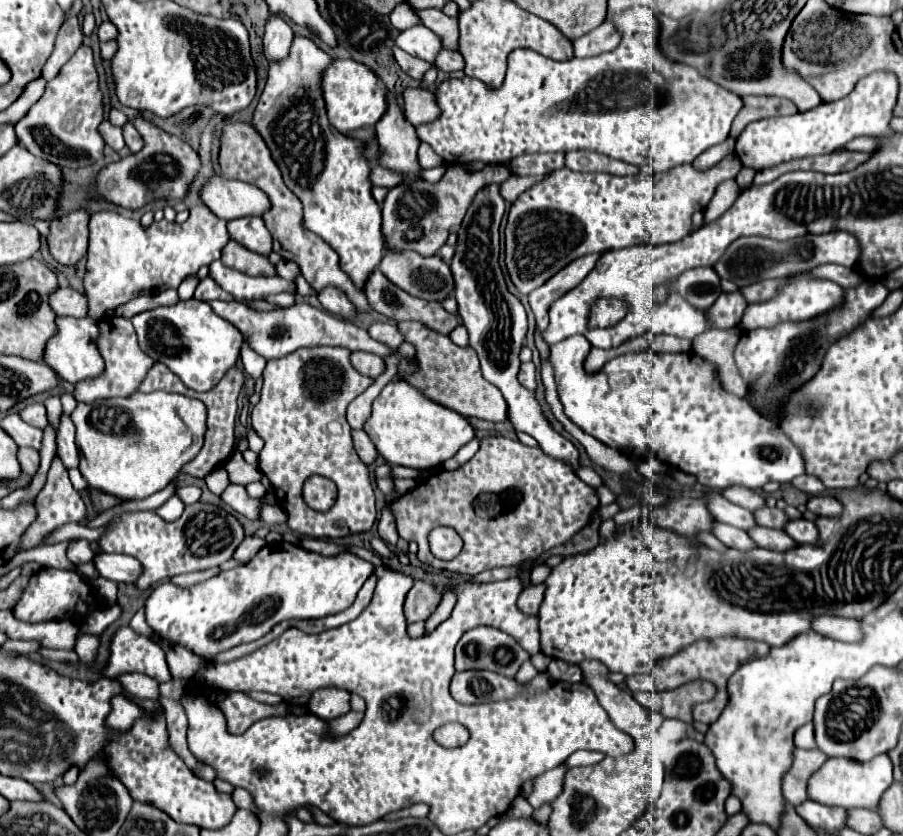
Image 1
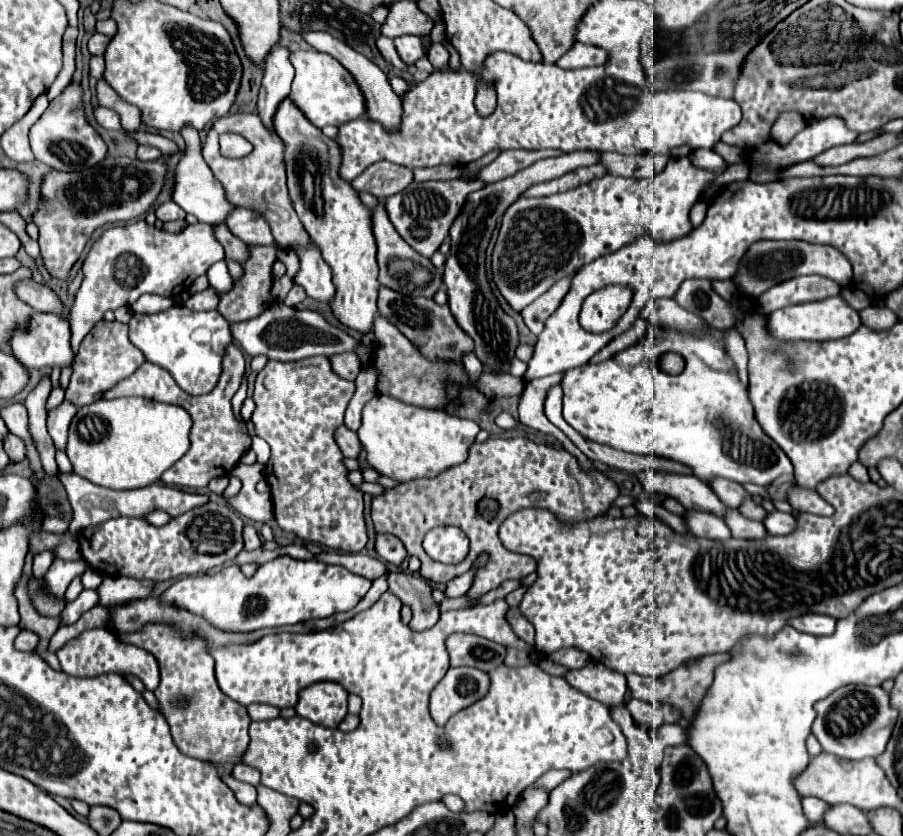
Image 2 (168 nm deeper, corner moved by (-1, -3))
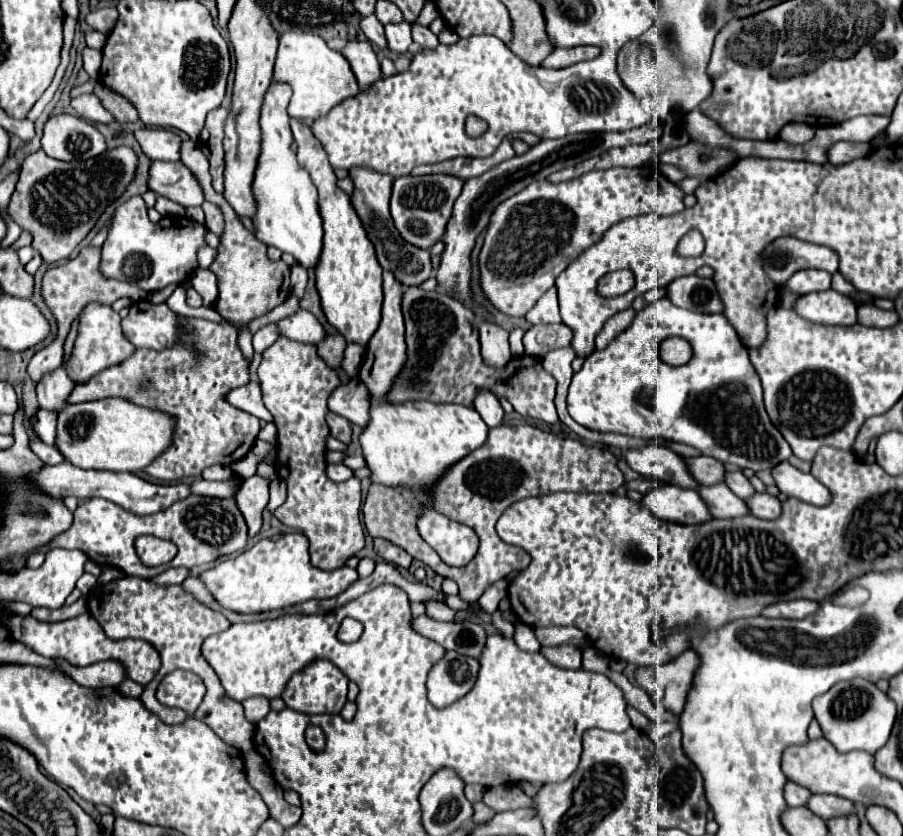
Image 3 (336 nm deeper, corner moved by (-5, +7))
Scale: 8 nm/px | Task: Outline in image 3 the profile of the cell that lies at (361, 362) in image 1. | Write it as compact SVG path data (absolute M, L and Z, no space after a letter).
M328 335L328 337L324 337L324 341L316 343L318 355L332 369L340 367L340 357L344 355L344 349L346 349L346 341L340 339L340 335Z

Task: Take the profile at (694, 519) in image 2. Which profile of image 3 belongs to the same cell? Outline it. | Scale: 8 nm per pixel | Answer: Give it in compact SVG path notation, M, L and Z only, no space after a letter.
M660 485L644 495L642 503L664 521L682 523L682 525L694 525L712 519L708 513L708 507L700 499L700 495L694 489L684 489L680 485Z

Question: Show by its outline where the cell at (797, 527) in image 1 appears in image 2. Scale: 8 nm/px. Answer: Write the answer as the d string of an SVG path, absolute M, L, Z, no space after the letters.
M774 511L774 513L768 513L768 519L764 519L764 527L772 535L788 535L796 529L796 517L792 513Z

